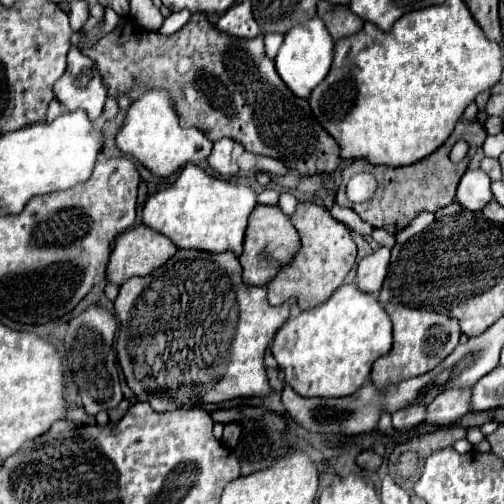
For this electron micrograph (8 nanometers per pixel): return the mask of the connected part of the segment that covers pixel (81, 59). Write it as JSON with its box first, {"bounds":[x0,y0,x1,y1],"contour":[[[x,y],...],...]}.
{"bounds":[54,46,107,120],"contour":[[[75,46],[67,54],[67,70],[55,83],[54,92],[55,98],[67,110],[81,108],[91,120],[97,120],[103,114],[107,86],[97,64]]]}

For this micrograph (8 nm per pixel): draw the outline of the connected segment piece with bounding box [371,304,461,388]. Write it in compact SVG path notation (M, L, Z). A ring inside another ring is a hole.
M385 304L385 310L393 322L393 350L387 356L381 356L373 364L371 380L379 388L385 388L387 384L395 384L433 370L459 344L461 330L455 318L451 320L435 312L423 312L401 304Z

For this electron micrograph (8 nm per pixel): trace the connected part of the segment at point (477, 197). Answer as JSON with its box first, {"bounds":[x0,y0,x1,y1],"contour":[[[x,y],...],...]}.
{"bounds":[457,168,491,212],"contour":[[[481,168],[467,170],[457,188],[457,202],[467,210],[477,212],[491,200],[491,178]]]}

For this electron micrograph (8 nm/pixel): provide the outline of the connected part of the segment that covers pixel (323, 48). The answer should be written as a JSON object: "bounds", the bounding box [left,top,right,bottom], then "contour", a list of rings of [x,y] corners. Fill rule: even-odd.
{"bounds":[275,18,335,98],"contour":[[[311,18],[303,24],[297,24],[285,34],[285,40],[279,48],[279,54],[275,58],[275,68],[281,80],[291,88],[291,92],[299,98],[309,98],[311,92],[325,80],[325,76],[331,70],[333,64],[333,48],[335,42],[329,36],[329,30],[325,28],[325,22],[321,18]]]}

